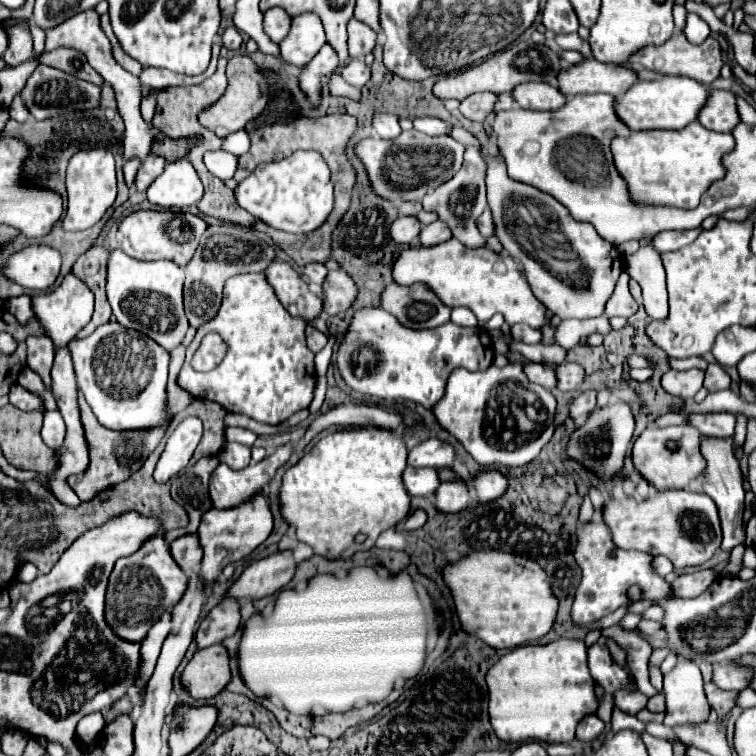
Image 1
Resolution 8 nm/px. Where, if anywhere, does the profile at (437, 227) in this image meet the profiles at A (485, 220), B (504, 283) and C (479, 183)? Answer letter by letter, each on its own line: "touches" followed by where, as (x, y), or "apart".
A: apart
B: touches (434, 245)
C: touches (447, 226)

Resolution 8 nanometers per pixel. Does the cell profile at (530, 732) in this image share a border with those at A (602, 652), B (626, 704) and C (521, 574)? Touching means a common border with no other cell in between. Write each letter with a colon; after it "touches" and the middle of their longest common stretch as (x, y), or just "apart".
A: touches (588, 667)
B: apart
C: touches (521, 644)

